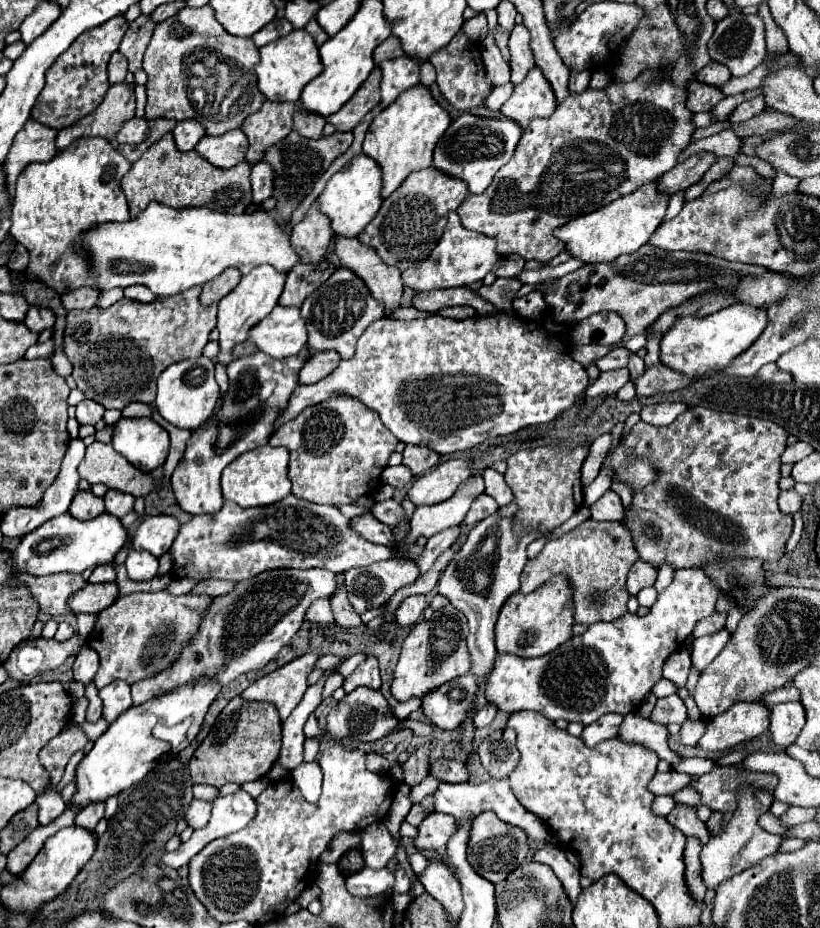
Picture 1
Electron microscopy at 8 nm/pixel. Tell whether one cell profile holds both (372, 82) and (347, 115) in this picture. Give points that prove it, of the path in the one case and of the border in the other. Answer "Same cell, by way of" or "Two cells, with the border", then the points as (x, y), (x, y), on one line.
Same cell, by way of (358, 99)

